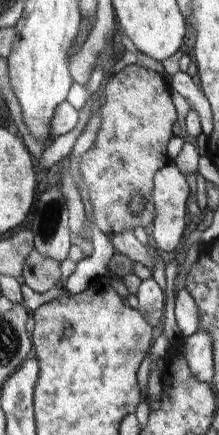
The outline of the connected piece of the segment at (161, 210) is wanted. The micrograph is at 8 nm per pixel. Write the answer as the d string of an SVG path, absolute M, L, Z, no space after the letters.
M173 160L155 174L154 189L149 196L149 200L157 205L153 238L165 252L173 252L183 238L189 194L185 176Z

